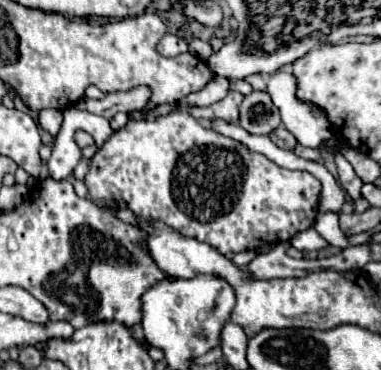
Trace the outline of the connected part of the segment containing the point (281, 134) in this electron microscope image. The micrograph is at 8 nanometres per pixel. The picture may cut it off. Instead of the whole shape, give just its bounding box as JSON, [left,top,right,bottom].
[269,127,297,151]

